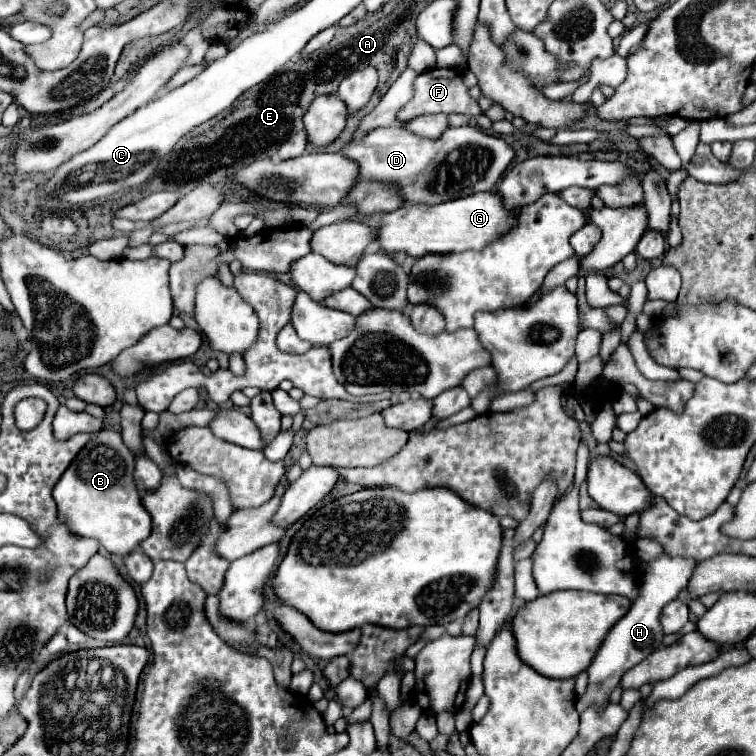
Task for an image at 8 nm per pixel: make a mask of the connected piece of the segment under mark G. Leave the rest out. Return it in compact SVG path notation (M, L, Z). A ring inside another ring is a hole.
M498 191L474 193L440 205L414 205L414 209L400 207L390 213L382 213L382 225L378 229L378 239L382 251L398 253L404 251L412 257L424 257L428 253L456 253L468 249L484 249L502 235L506 235L514 225L518 225L520 209L506 209Z

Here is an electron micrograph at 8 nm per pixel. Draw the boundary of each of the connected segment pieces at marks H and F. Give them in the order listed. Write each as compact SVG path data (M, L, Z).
M666 551L660 553L654 561L642 565L640 595L636 597L630 611L612 627L612 631L604 639L600 651L596 653L592 665L588 667L590 683L588 683L588 691L576 701L578 713L582 713L588 705L598 705L598 707L604 705L608 701L608 693L620 683L622 675L660 647L660 641L664 637L664 631L660 627L660 613L662 613L664 605L670 603L672 599L676 599L676 595L688 585L688 579L690 579L692 571L696 569L696 565L698 565L696 559L668 555Z
M432 69L422 73L416 81L414 81L414 96L412 101L409 101L402 111L398 113L398 121L404 123L421 115L437 114L437 113L462 113L468 117L476 117L482 115L480 105L470 97L468 87L462 81L462 73L456 69Z

